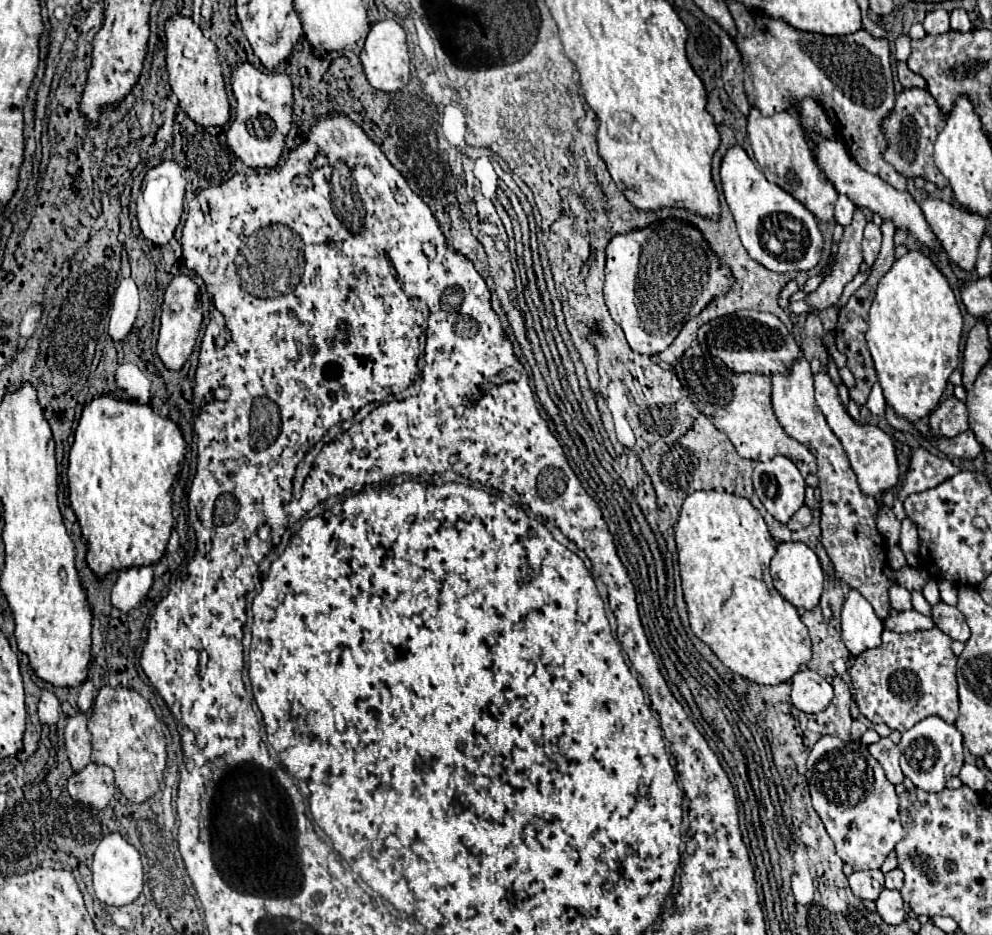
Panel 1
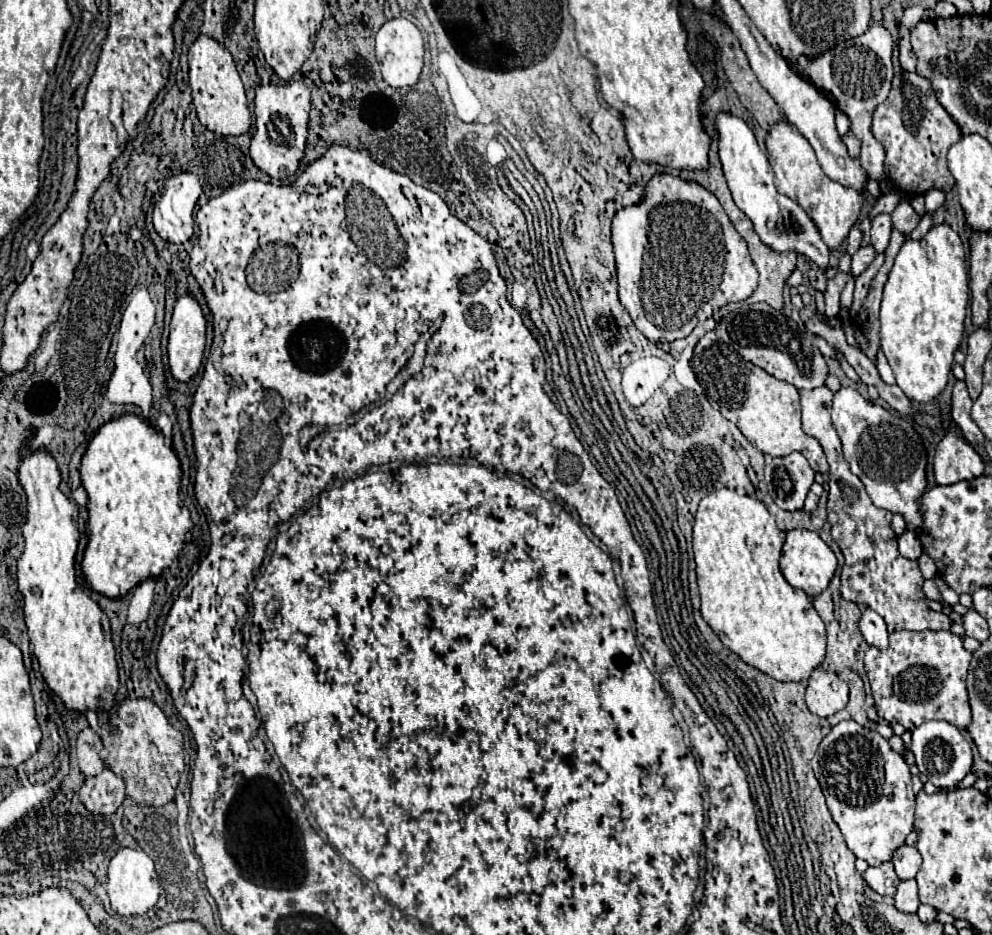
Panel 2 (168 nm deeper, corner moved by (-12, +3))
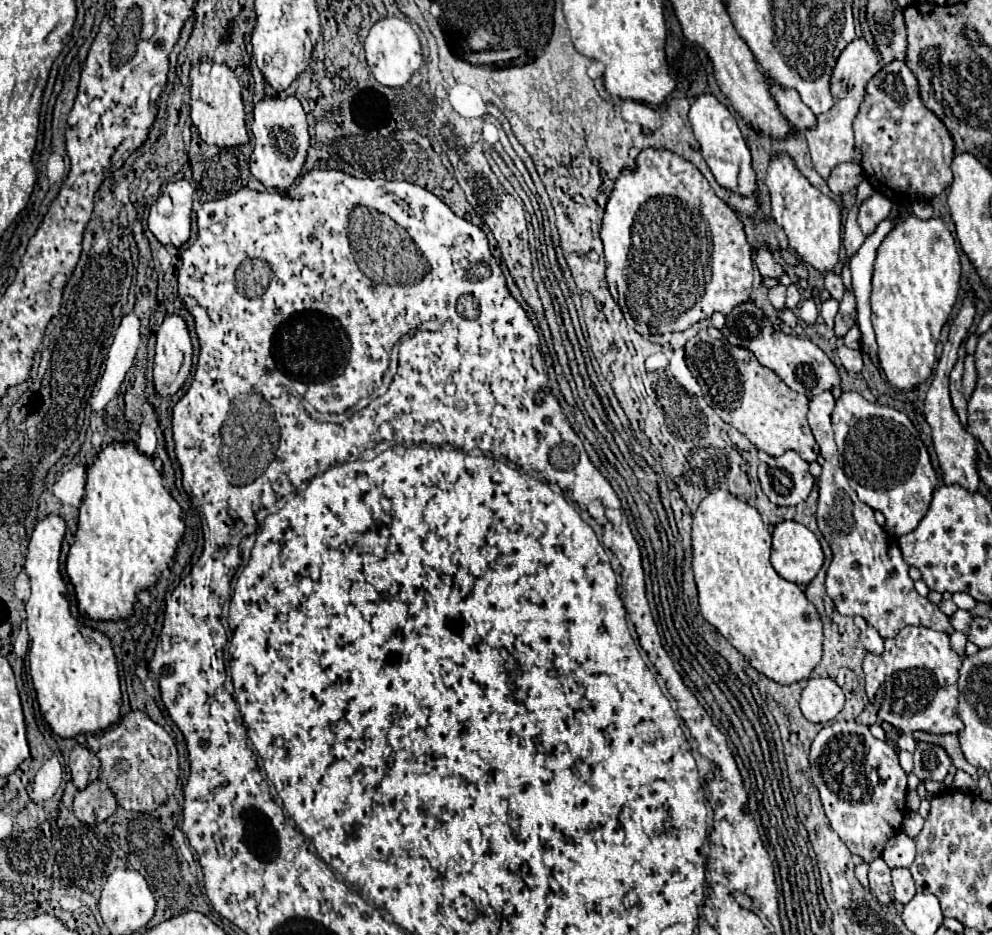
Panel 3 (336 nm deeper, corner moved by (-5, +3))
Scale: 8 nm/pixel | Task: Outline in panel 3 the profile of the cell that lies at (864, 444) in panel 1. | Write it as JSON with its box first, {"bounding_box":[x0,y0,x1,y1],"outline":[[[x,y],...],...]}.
{"bounding_box":[832,392,938,536],"outline":[[[842,392],[832,412],[832,428],[840,466],[858,498],[886,516],[884,528],[888,534],[902,536],[912,532],[928,512],[938,478],[910,418],[896,408],[872,404],[858,392]]]}

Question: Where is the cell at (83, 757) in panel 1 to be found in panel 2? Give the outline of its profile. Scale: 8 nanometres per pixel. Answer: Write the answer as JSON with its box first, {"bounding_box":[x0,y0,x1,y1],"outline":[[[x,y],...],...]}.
{"bounding_box":[77,726,105,776],"outline":[[[89,726],[83,728],[77,736],[77,758],[79,758],[79,768],[85,776],[95,776],[99,774],[105,764],[103,760],[99,758],[99,752],[101,752],[101,738],[97,732],[93,732]]]}

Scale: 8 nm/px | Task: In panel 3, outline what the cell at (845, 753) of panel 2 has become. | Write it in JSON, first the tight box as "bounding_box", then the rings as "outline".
{"bounding_box":[810,720,908,864],"outline":[[[846,720],[832,722],[830,726],[824,726],[812,742],[810,770],[834,832],[842,838],[842,842],[848,846],[852,854],[864,858],[864,862],[868,864],[876,860],[882,854],[884,844],[892,836],[896,836],[896,832],[900,832],[904,820],[908,786],[906,786],[906,772],[898,764],[898,754],[894,752],[894,748],[874,738],[870,728],[864,724],[846,722]]]}

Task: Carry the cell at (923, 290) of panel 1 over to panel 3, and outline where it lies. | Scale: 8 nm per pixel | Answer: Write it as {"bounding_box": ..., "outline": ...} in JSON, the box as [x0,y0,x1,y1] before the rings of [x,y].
{"bounding_box":[870,208,960,390],"outline":[[[898,208],[896,218],[898,218],[896,226],[882,240],[876,254],[870,308],[872,326],[878,342],[878,360],[886,374],[886,380],[900,390],[912,390],[918,384],[922,384],[934,370],[936,364],[934,348],[936,342],[940,340],[940,330],[946,324],[960,290],[960,258],[951,231],[944,226],[940,218],[920,220],[914,214],[906,212],[904,208]]]}

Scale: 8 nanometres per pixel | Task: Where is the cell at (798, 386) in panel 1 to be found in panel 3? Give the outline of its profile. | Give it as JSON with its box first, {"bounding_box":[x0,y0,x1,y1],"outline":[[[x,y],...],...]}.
{"bounding_box":[808,392,954,640],"outline":[[[822,392],[810,398],[808,422],[812,434],[820,446],[820,454],[826,460],[822,466],[822,474],[818,480],[818,528],[822,536],[828,540],[832,548],[832,562],[826,570],[826,592],[834,600],[836,608],[844,616],[862,616],[870,626],[878,630],[878,634],[886,640],[900,632],[900,628],[908,624],[928,626],[932,630],[942,630],[952,634],[954,628],[950,618],[938,610],[928,598],[920,596],[914,590],[914,582],[908,576],[908,564],[900,556],[900,548],[888,536],[884,528],[880,528],[874,520],[874,510],[860,502],[856,492],[850,488],[846,474],[838,464],[838,452],[834,442],[834,432],[830,424],[830,414],[834,410],[834,396],[830,392]]]}

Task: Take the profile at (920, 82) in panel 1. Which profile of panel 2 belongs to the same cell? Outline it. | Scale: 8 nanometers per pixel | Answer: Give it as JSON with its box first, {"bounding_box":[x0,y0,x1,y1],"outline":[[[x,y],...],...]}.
{"bounding_box":[899,24,915,72],"outline":[[[901,24],[899,26],[899,60],[901,60],[901,68],[907,72],[915,72],[915,54],[911,48],[911,40],[909,40],[909,30]]]}

